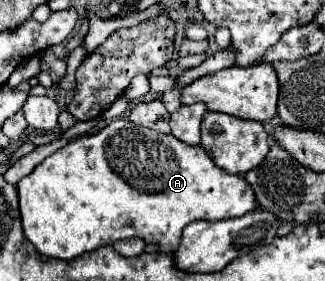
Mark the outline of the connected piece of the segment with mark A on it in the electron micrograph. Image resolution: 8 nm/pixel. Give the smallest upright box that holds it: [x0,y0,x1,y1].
[17,119,255,261]

